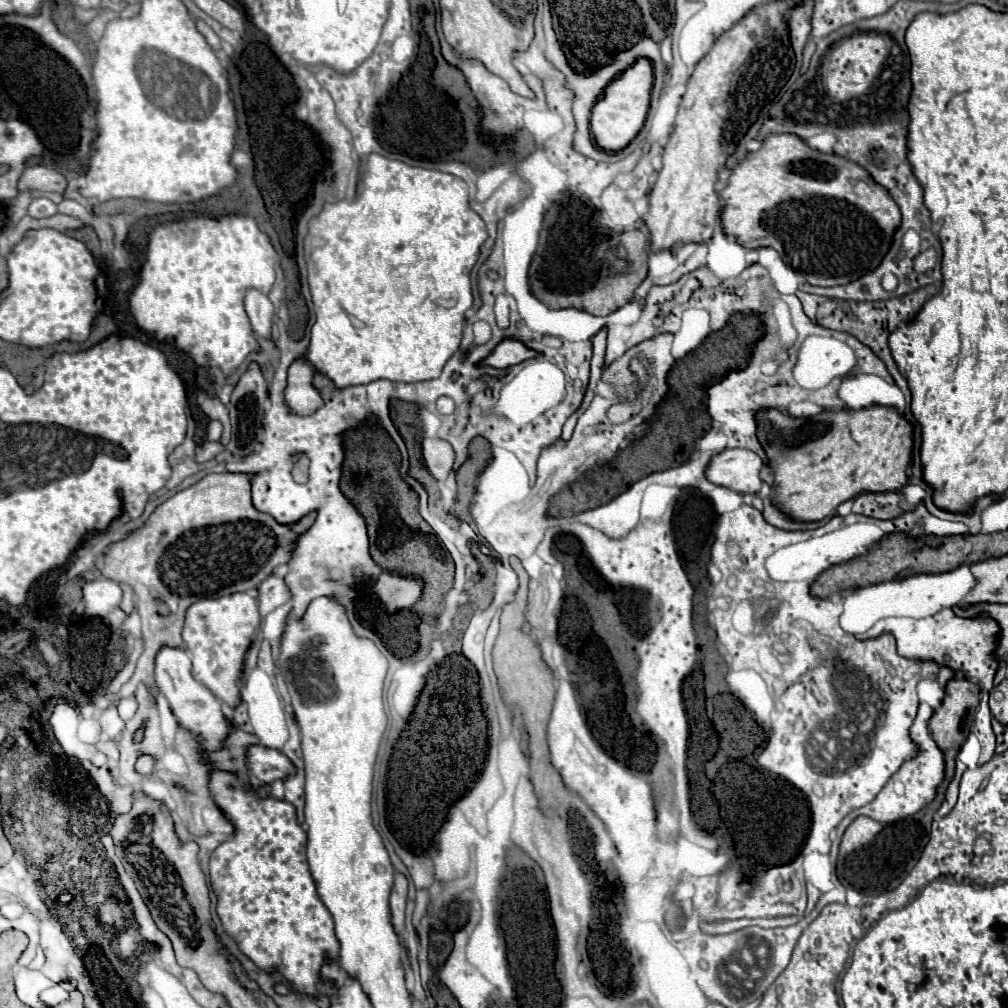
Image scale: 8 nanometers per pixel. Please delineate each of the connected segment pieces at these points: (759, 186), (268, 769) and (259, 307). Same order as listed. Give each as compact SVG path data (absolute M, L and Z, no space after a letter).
M770 134L768 138L764 138L760 150L750 152L740 164L736 164L732 168L732 174L728 178L726 188L720 190L720 198L722 198L720 220L722 220L722 232L724 234L734 236L738 244L742 244L744 248L750 248L750 250L756 250L756 248L774 248L780 254L780 258L784 260L786 266L790 266L792 270L796 270L798 274L802 274L804 280L808 284L814 284L814 286L848 284L848 282L854 282L854 280L862 278L864 274L872 272L882 262L882 258L886 256L886 252L890 248L890 242L892 242L892 236L894 236L894 232L896 232L896 228L900 224L900 210L894 204L892 196L886 192L886 188L882 188L880 184L876 184L870 178L870 174L860 164L850 162L846 158L840 158L836 154L822 154L818 150L812 150L798 136L790 136L790 134Z
M252 744L246 750L246 766L252 776L256 776L262 784L270 784L278 778L286 778L290 772L294 772L294 764L278 752L264 748L260 744Z
M252 288L244 294L244 308L246 308L248 320L254 328L254 332L258 336L268 338L270 328L272 328L272 318L274 318L274 306L272 306L270 298L264 292Z

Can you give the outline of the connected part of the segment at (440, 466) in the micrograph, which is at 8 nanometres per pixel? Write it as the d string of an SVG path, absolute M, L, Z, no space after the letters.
M424 438L420 442L420 446L422 446L422 458L424 458L426 470L436 480L446 480L446 476L452 470L452 464L454 464L452 446L440 438Z

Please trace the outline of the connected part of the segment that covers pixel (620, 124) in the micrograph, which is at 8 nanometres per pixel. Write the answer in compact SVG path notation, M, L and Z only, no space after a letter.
M638 60L638 64L630 66L610 88L606 88L606 96L598 100L598 104L592 110L590 118L590 132L596 142L596 146L604 152L620 152L624 150L636 134L642 130L648 108L650 108L650 92L652 92L652 68L648 60Z

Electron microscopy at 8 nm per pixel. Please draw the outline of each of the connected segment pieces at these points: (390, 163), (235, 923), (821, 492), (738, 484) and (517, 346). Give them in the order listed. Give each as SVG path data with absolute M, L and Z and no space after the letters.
M370 154L364 160L364 174L360 180L360 194L354 200L340 200L340 202L328 202L324 204L322 212L314 216L308 222L308 234L304 238L304 258L308 266L308 286L312 294L312 302L316 308L316 324L312 326L310 334L310 348L306 360L296 360L290 366L288 372L288 386L286 386L286 402L290 408L300 414L308 416L310 412L318 410L318 404L324 404L318 392L314 392L314 386L310 384L314 376L314 368L324 372L328 378L334 380L338 388L354 386L354 384L368 384L374 380L392 380L392 382L418 382L418 380L432 380L438 378L448 358L460 348L462 330L466 312L474 304L472 296L472 284L470 284L470 272L480 256L480 248L488 238L488 230L484 220L470 208L468 204L468 184L460 180L458 176L452 176L448 172L440 170L428 170L418 166L408 166L400 160L390 160L380 154Z
M212 772L212 780L214 780L214 796L218 796L218 806L222 812L226 812L226 816L230 816L236 832L230 840L226 840L226 844L218 846L210 858L210 882L212 882L212 888L218 896L218 916L222 920L222 926L224 930L238 942L240 950L256 962L256 966L260 966L262 970L268 970L272 972L274 968L280 970L280 974L290 980L294 984L294 990L298 992L304 992L304 994L318 994L318 992L324 992L326 994L326 988L322 988L322 984L318 984L318 968L322 966L322 952L334 952L334 956L338 956L338 940L334 936L334 920L328 912L328 908L324 906L324 902L320 900L318 892L316 892L316 882L310 874L310 866L308 866L308 860L306 860L306 832L300 828L300 824L296 822L296 812L294 812L294 806L286 800L276 800L276 798L258 798L258 794L254 790L246 790L242 792L242 788L230 788L230 784L222 784L222 780L226 780L226 776L230 776L230 772Z
M870 406L862 410L822 410L820 414L808 418L796 418L776 408L762 408L756 412L756 434L774 474L772 502L780 512L796 522L824 520L842 502L852 500L862 492L898 492L908 484L906 468L912 460L912 426L904 416L888 406Z
M730 448L730 450L722 450L710 458L710 462L704 470L704 476L716 486L724 486L724 488L730 488L740 494L756 494L762 486L762 480L758 476L762 466L764 466L762 458L758 458L754 452L750 452L746 448Z
M506 338L504 342L500 342L496 346L496 350L486 358L486 364L488 366L494 366L494 368L508 368L508 366L514 366L514 364L520 364L528 358L536 358L538 352L526 348L522 342L516 342L512 338Z

